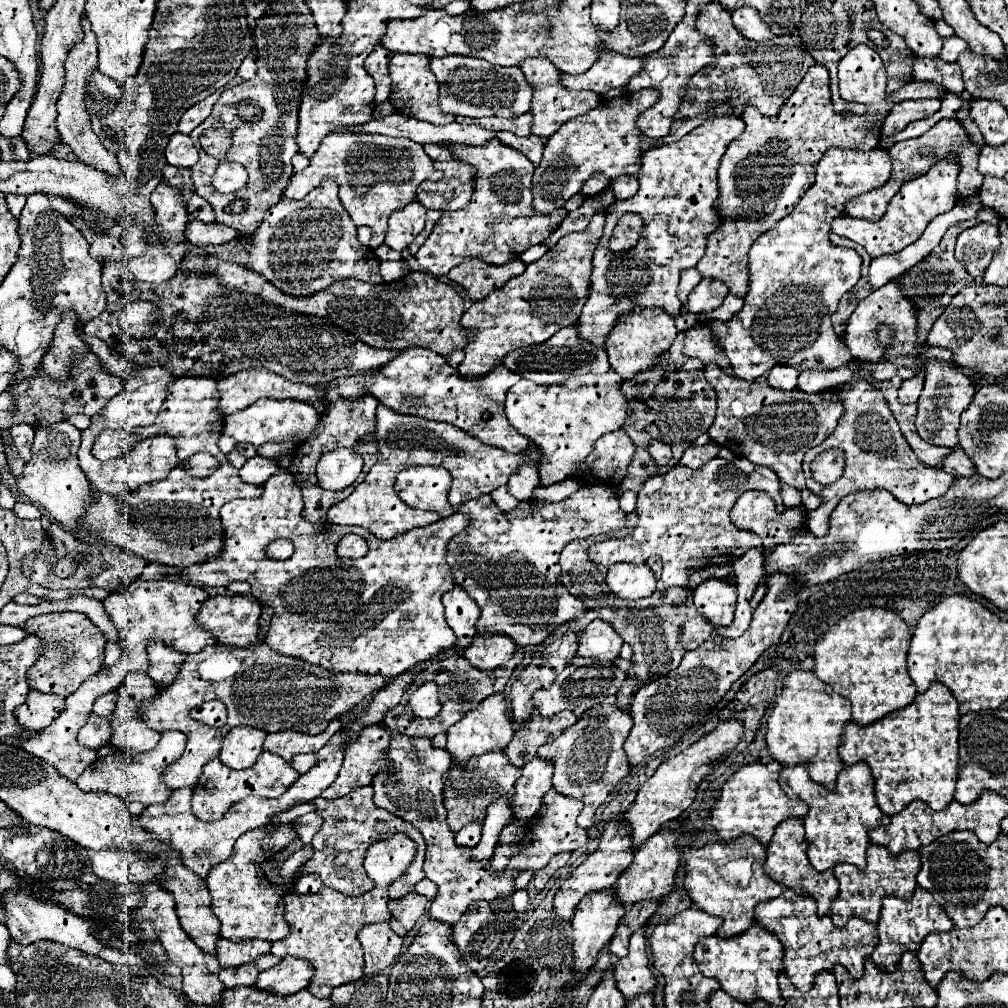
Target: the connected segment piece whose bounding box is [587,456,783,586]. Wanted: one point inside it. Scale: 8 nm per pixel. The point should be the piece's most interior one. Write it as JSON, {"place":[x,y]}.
{"place":[683,514]}

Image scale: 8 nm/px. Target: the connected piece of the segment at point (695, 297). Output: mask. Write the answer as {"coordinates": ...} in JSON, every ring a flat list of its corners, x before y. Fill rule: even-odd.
{"coordinates":[[701,278,701,282,693,288,689,296,689,312,693,314,709,314,723,304,725,294,729,288,721,284,717,278]]}

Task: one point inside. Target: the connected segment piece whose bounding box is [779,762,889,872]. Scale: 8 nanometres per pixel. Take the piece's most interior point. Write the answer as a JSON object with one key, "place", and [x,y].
{"place":[837,824]}

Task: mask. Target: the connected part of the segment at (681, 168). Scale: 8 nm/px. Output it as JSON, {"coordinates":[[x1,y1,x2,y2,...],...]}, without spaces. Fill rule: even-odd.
{"coordinates":[[717,116,715,120,705,120,679,142,653,146,643,152,643,168,637,174,641,182,639,192,633,198,615,200,615,204,607,210,605,230,593,256,591,294,577,322,577,330,583,340,603,346,617,318,627,314,633,306,659,306,671,316,679,314,679,272,697,266,699,258,705,254,707,234,711,234,721,222,719,212,713,208,719,196,717,168,727,144,741,136,743,130,745,124,741,118],[625,212,639,212,645,226,641,240,633,250,613,254,607,248,609,236,617,218]]}

